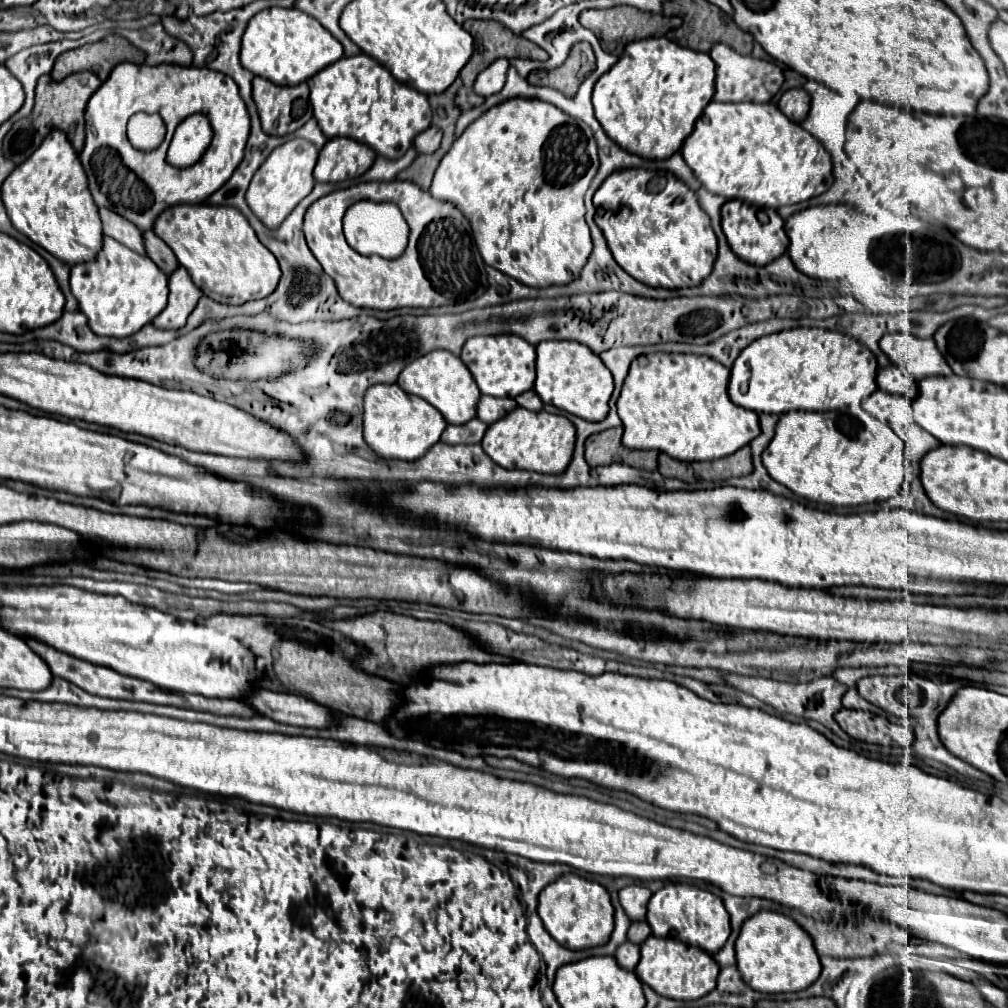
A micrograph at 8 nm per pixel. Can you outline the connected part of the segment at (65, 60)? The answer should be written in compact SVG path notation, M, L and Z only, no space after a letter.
M112 33L102 41L62 53L52 69L52 79L62 81L66 75L72 75L78 71L92 71L94 75L100 77L100 81L104 81L110 75L112 67L124 61L140 65L144 63L144 53L132 47L120 35Z

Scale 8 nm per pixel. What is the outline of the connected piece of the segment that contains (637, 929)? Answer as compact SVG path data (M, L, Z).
M634 921L634 923L630 925L628 939L630 939L632 943L640 945L642 941L646 941L646 939L650 937L650 933L652 933L652 929L650 929L650 925L648 925L646 921Z

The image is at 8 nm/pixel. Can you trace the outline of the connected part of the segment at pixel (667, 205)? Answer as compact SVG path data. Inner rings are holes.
M622 169L614 171L594 195L596 225L608 241L616 263L634 279L650 287L680 289L696 287L710 273L716 259L716 235L710 227L710 217L698 205L696 193L690 191L682 181L678 181L668 171L648 171L648 169Z

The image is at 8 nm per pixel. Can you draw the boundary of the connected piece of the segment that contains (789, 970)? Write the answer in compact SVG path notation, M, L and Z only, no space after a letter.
M758 911L744 921L736 941L738 969L746 985L760 993L794 993L812 985L822 971L808 933L790 917L776 911Z

